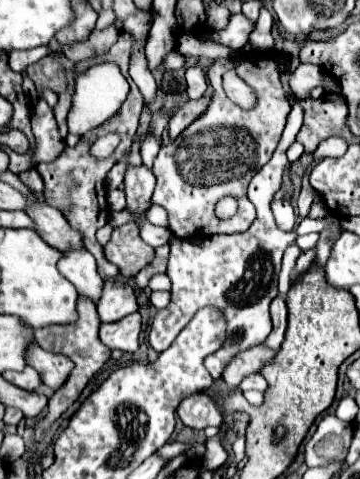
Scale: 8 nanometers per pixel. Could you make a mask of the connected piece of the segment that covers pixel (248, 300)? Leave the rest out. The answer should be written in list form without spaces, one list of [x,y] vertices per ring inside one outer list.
[[[293,105],[291,113],[289,113],[287,127],[285,127],[283,137],[279,141],[279,147],[275,149],[271,161],[263,169],[257,171],[257,175],[253,177],[253,181],[249,185],[249,195],[253,195],[253,205],[257,210],[257,217],[245,233],[211,235],[211,237],[205,237],[199,245],[195,245],[191,241],[175,241],[171,245],[169,267],[167,267],[167,275],[173,283],[171,303],[165,309],[157,311],[153,325],[151,325],[151,333],[149,333],[149,343],[157,353],[165,351],[173,343],[173,339],[179,335],[179,329],[183,329],[193,319],[193,315],[201,307],[207,307],[207,305],[219,307],[227,319],[227,341],[225,341],[223,349],[205,357],[205,367],[213,379],[221,377],[223,369],[227,367],[229,359],[235,353],[263,343],[267,339],[267,335],[271,333],[269,303],[277,295],[277,275],[281,271],[281,259],[273,259],[267,255],[265,255],[265,259],[261,259],[261,247],[263,247],[263,241],[265,241],[265,245],[269,241],[271,247],[285,249],[291,243],[295,243],[295,239],[297,239],[295,231],[283,233],[275,225],[270,205],[271,195],[275,195],[279,191],[281,177],[289,169],[289,161],[285,157],[285,151],[295,143],[295,135],[299,131],[301,123],[303,123],[303,111],[299,105]]]

